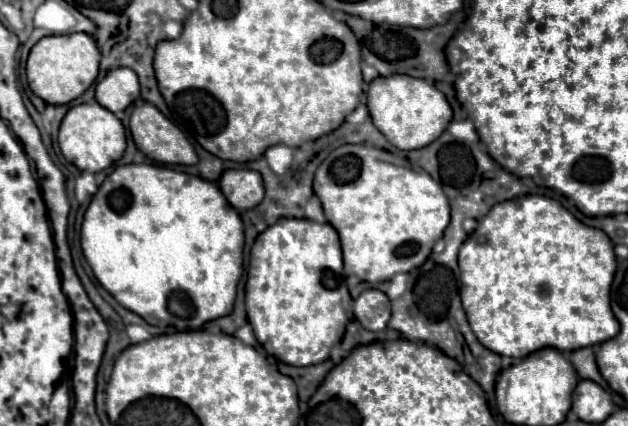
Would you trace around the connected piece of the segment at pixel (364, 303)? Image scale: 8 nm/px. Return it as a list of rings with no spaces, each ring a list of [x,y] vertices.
[[[366,289],[354,301],[354,317],[370,331],[382,331],[390,319],[390,301],[378,289]]]

